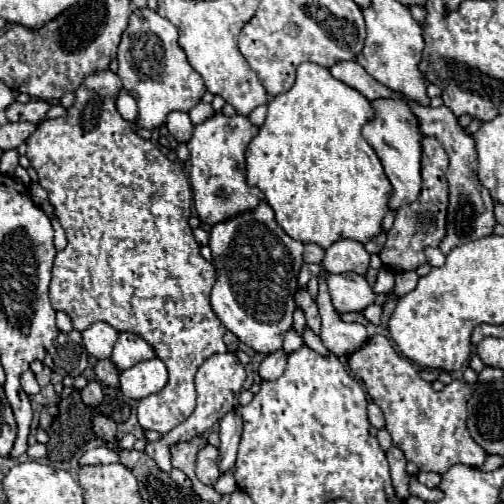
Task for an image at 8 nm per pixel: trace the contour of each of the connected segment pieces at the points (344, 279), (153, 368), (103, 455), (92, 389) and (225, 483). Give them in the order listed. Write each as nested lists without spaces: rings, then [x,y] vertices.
[[[355,272],[329,274],[327,286],[329,286],[333,306],[339,314],[361,312],[363,308],[375,302],[375,294],[361,274]]]
[[[151,358],[121,372],[121,392],[133,400],[163,390],[167,384],[167,368],[159,358]]]
[[[105,446],[89,450],[81,458],[81,466],[85,466],[85,464],[113,464],[113,462],[119,462],[119,454]]]
[[[89,380],[87,386],[81,390],[81,398],[85,404],[89,406],[97,406],[103,400],[103,392],[101,392],[101,384],[95,380]]]
[[[229,470],[227,474],[223,474],[215,484],[213,484],[215,492],[219,492],[221,496],[223,494],[231,494],[237,490],[237,482],[235,482],[235,476],[233,476],[233,470]]]

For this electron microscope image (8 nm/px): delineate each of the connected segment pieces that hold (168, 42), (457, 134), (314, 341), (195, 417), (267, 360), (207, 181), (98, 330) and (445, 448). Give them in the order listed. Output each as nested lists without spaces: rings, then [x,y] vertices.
[[[149,8],[135,10],[131,14],[127,30],[121,36],[121,44],[117,50],[117,74],[123,82],[123,88],[137,102],[137,128],[159,128],[161,124],[165,124],[169,112],[189,112],[195,104],[201,102],[203,94],[207,92],[203,78],[187,62],[187,54],[179,46],[177,38],[177,28]]]
[[[409,100],[409,106],[413,108],[415,116],[419,118],[421,124],[421,132],[425,136],[433,136],[437,138],[445,152],[449,154],[449,168],[445,172],[447,182],[449,182],[449,208],[447,208],[447,234],[439,244],[439,250],[443,254],[447,254],[451,248],[465,244],[465,242],[473,242],[485,236],[493,234],[493,228],[497,224],[495,214],[493,214],[493,198],[491,192],[481,186],[479,176],[477,176],[477,150],[475,150],[475,138],[473,134],[469,134],[463,126],[459,126],[457,116],[443,104],[439,108],[431,108],[431,106],[421,106]]]
[[[305,326],[305,330],[303,330],[303,342],[305,342],[309,348],[313,348],[315,352],[323,354],[323,356],[327,356],[327,354],[329,354],[329,350],[323,346],[323,342],[319,340],[319,336],[315,336],[315,334],[313,334],[313,330],[311,330],[311,328],[307,328],[307,326]]]
[[[225,352],[225,354],[213,354],[209,356],[197,370],[195,374],[195,386],[197,386],[197,408],[195,412],[183,420],[179,426],[175,426],[171,432],[167,432],[159,442],[149,442],[147,444],[147,454],[155,460],[155,464],[163,470],[163,472],[169,472],[171,470],[171,454],[169,454],[169,446],[175,444],[175,442],[183,442],[183,440],[191,440],[195,436],[201,436],[205,432],[211,430],[211,426],[221,418],[225,416],[227,412],[233,410],[235,406],[235,396],[237,392],[241,390],[245,382],[245,368],[243,364],[239,362],[237,354],[235,352]]]
[[[277,350],[273,354],[267,354],[259,366],[259,376],[263,380],[277,380],[285,372],[285,364],[287,364],[285,350]]]
[[[217,112],[213,118],[195,126],[189,148],[187,172],[193,188],[193,202],[199,214],[199,220],[205,224],[217,224],[217,220],[229,220],[237,212],[245,212],[255,208],[263,200],[263,192],[255,186],[247,184],[247,166],[245,166],[245,150],[249,142],[257,136],[259,128],[249,122],[247,116],[223,116]]]
[[[95,322],[89,328],[85,328],[81,332],[81,336],[83,336],[83,346],[85,346],[87,354],[101,360],[101,358],[111,356],[111,350],[113,350],[113,344],[115,344],[119,332],[105,322]]]
[[[373,336],[353,352],[349,356],[349,370],[363,380],[369,398],[385,414],[385,428],[393,442],[421,472],[445,474],[455,464],[477,468],[485,462],[485,450],[469,436],[465,426],[467,400],[473,396],[467,382],[453,380],[441,392],[435,392],[431,384],[419,376],[417,366],[393,350],[387,336]]]

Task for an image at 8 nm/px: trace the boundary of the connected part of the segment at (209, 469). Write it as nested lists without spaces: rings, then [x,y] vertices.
[[[205,444],[199,452],[197,452],[197,466],[195,466],[195,474],[197,478],[211,486],[217,478],[219,478],[219,468],[217,468],[217,448],[213,448],[211,444]]]

